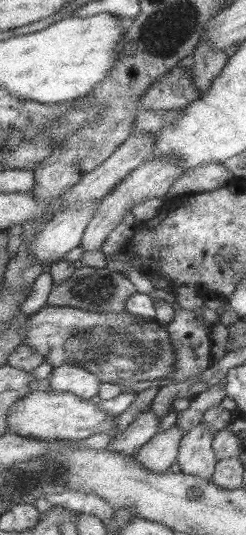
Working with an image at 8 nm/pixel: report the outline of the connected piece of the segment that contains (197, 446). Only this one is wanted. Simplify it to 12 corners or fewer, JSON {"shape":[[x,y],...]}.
{"shape":[[202,422],[186,434],[181,472],[214,478],[219,463],[212,428]]}

